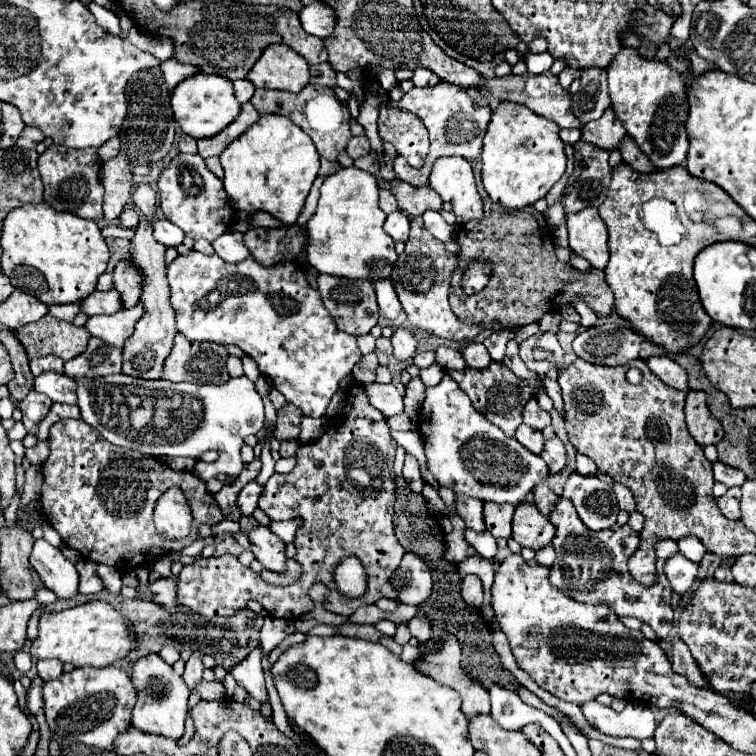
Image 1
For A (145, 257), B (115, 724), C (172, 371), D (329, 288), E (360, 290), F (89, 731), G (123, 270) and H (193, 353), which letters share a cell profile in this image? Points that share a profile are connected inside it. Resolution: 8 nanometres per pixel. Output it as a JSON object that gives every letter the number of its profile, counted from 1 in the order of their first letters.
{"A":1,"B":2,"C":3,"D":4,"E":4,"F":2,"G":5,"H":3}

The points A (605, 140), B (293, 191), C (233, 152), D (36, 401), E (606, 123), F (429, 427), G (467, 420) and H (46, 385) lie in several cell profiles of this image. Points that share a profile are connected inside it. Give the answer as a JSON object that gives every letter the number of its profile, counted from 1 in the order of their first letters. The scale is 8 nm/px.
{"A":1,"B":2,"C":2,"D":3,"E":1,"F":4,"G":4,"H":5}

